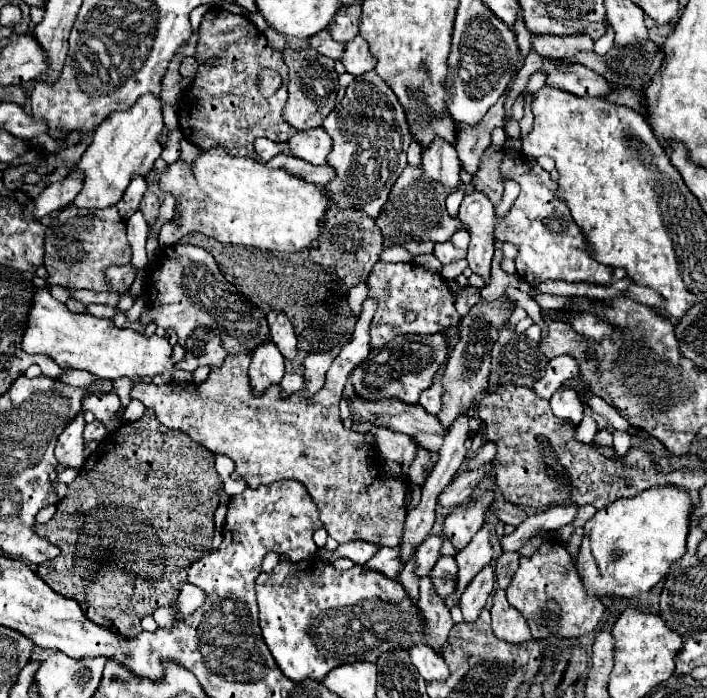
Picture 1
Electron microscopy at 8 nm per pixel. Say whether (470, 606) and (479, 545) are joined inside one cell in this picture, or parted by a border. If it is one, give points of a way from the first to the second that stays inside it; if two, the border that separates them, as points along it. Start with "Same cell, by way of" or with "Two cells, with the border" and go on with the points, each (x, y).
Two cells, with the border (458, 603), (465, 587), (473, 580), (473, 577), (482, 568), (490, 565)

